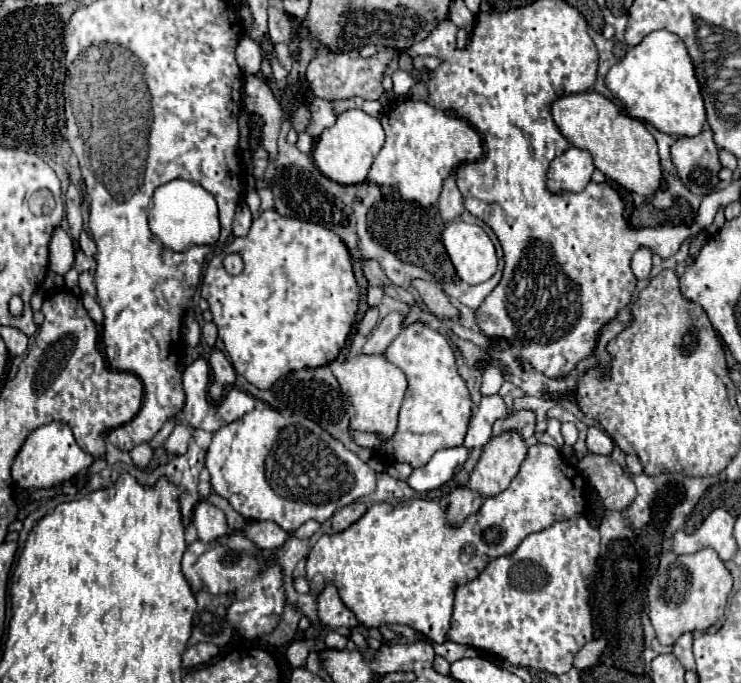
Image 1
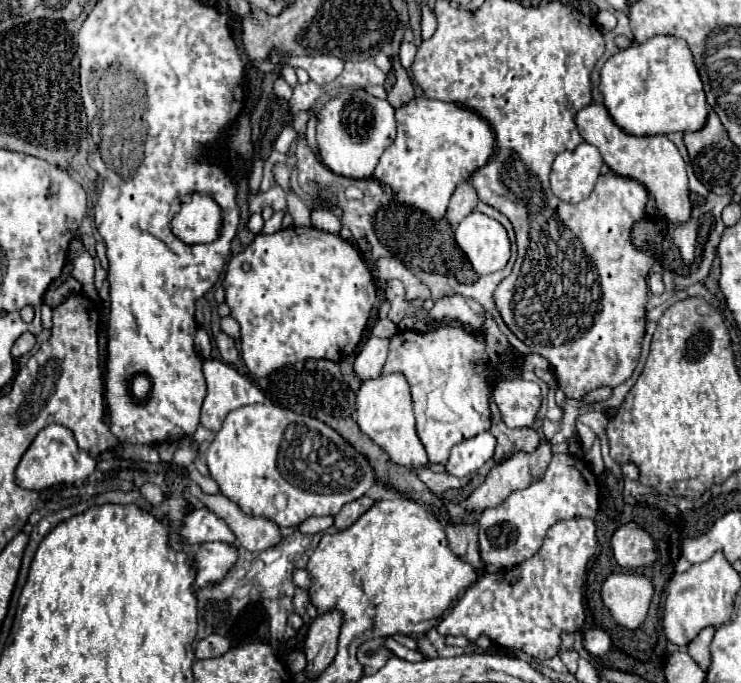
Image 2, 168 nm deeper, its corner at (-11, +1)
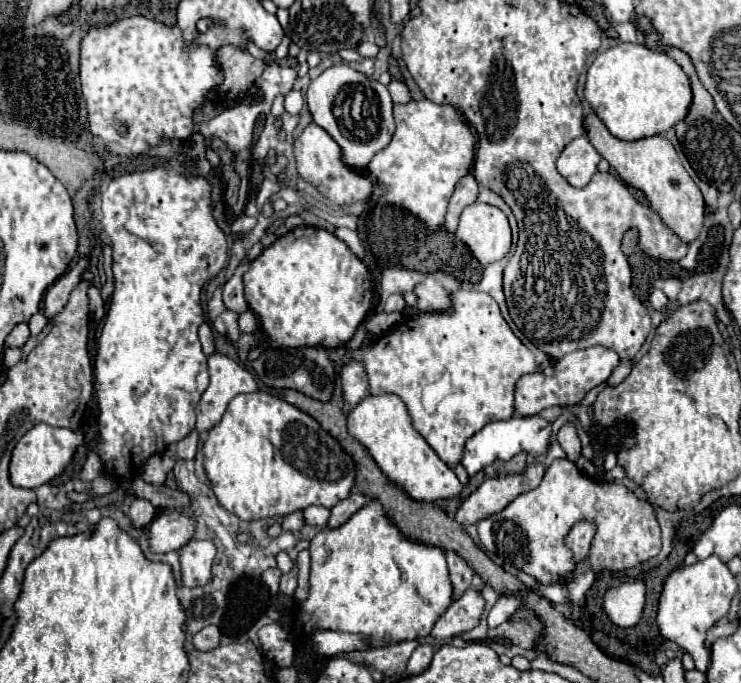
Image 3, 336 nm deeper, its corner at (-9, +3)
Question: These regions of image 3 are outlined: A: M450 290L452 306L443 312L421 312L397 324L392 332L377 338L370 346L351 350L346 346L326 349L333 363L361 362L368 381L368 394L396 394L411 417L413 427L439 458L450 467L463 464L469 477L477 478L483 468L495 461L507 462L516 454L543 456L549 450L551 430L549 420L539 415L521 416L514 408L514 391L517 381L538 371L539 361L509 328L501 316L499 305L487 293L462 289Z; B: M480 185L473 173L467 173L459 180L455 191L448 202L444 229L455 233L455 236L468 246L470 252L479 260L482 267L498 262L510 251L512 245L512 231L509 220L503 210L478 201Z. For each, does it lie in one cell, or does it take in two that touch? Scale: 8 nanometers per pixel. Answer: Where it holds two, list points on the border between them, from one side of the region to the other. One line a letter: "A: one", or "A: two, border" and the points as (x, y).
A: two, border (515, 413), (507, 419), (495, 419), (485, 423), (464, 444), (464, 452), (460, 462)
B: two, border (477, 201), (475, 200), (462, 211), (454, 232)

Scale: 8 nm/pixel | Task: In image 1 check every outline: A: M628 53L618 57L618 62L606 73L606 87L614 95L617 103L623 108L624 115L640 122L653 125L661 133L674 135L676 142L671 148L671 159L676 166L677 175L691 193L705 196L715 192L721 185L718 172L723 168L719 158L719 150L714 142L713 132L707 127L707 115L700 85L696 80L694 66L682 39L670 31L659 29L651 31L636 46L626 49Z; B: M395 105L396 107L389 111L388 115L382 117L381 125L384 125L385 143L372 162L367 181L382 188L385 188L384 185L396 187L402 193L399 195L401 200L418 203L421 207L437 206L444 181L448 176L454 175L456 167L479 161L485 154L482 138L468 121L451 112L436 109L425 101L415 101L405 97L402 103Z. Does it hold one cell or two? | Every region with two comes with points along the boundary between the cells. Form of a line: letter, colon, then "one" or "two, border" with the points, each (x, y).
A: two, border (706, 127), (693, 136), (677, 137)
B: one

